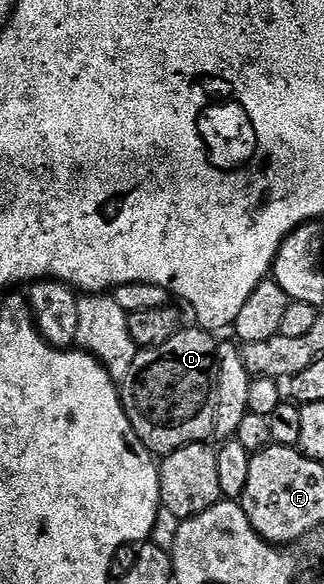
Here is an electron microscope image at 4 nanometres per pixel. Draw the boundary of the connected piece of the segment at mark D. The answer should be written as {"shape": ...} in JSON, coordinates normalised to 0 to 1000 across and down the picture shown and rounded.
{"shape":[[[620,560],[596,562],[552,562],[549,570],[531,574],[519,587],[494,587],[494,594],[429,598],[395,639],[370,652],[383,704],[426,750],[478,779],[509,779],[571,762],[617,762],[660,748],[670,693],[664,652],[673,642],[676,586],[660,584],[657,568]]]}

